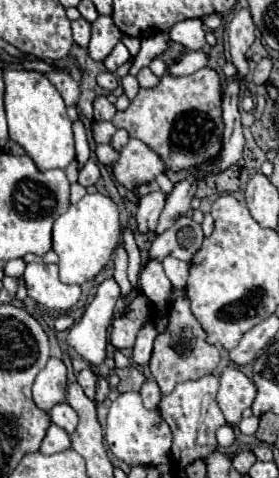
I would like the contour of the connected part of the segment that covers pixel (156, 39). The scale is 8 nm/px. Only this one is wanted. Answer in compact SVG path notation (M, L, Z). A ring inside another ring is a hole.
M161 33L151 35L147 39L141 39L141 51L135 57L135 63L133 63L133 67L131 67L129 73L135 77L141 71L141 67L145 67L153 57L161 55L167 49L167 41L169 41L169 37L167 35L161 35Z

